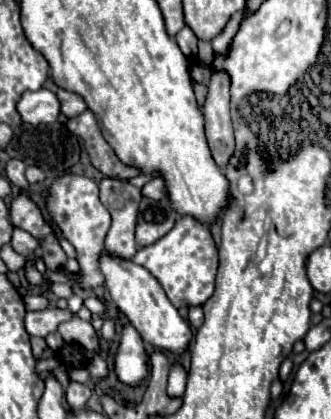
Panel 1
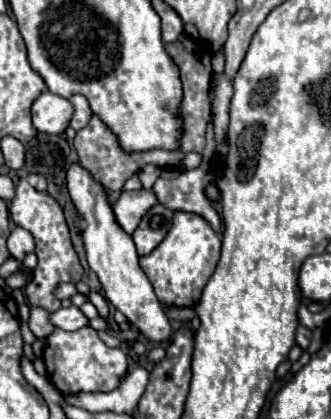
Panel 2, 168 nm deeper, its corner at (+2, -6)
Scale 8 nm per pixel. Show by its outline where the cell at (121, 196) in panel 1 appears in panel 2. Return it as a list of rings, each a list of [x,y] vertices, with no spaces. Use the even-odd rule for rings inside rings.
[[[134,190],[134,192],[122,192],[120,198],[112,204],[116,222],[126,234],[134,234],[134,228],[142,220],[142,216],[156,204],[156,196],[152,190]]]

